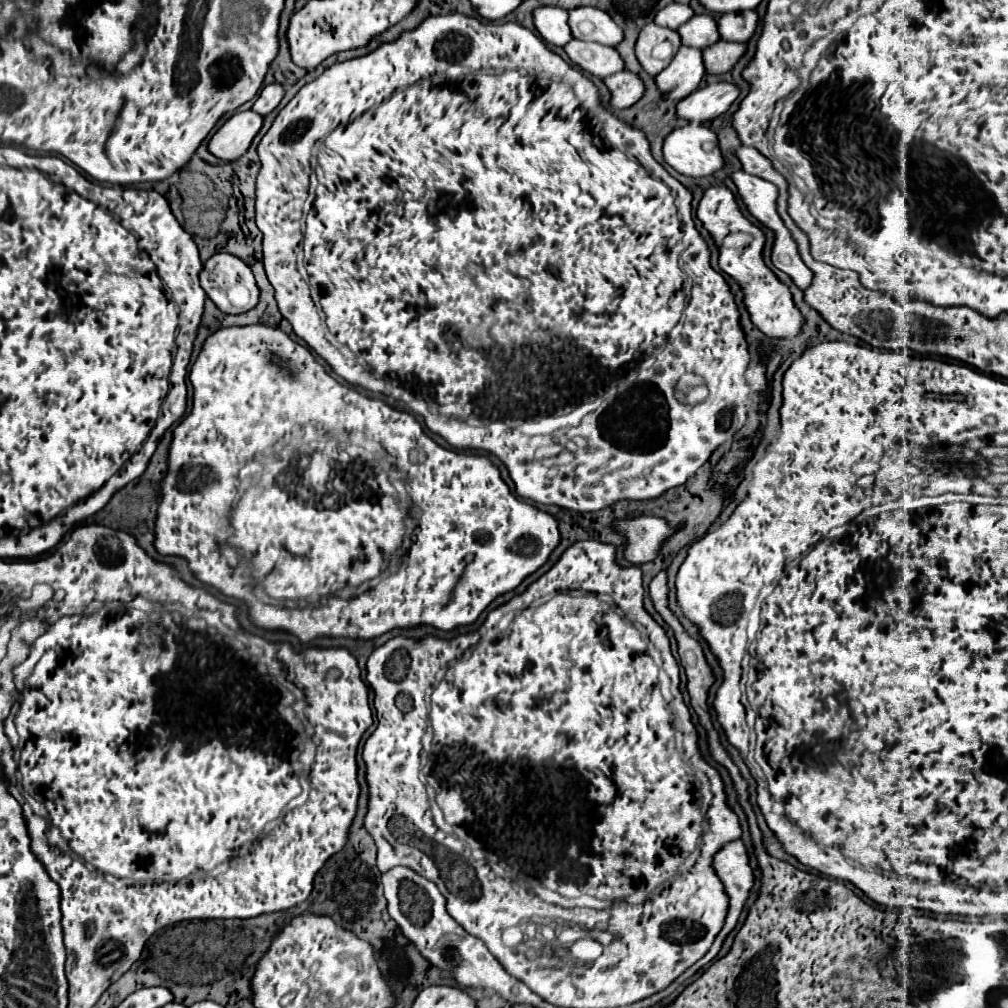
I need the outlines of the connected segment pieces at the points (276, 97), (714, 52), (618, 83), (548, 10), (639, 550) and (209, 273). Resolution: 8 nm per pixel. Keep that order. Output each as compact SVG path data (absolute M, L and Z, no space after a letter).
M277 82L269 84L269 86L265 86L259 92L259 98L253 104L253 110L257 114L261 114L261 116L267 116L269 112L273 112L279 106L279 102L283 100L283 96L285 96L285 88L281 84L277 84Z
M719 40L711 48L703 50L705 70L711 72L711 74L725 74L725 72L729 72L739 62L739 58L745 54L745 50L747 50L747 44L743 44L743 42Z
M627 70L607 76L605 84L611 90L611 106L617 110L631 108L633 104L637 104L643 98L643 92L645 92L643 80L639 80L639 76L635 76L633 72L627 72Z
M543 6L535 12L535 26L541 32L541 36L553 44L553 46L565 46L571 42L571 30L569 30L569 14L563 8L555 6Z
M639 516L633 520L619 520L615 528L623 532L629 540L625 550L625 558L631 564L645 564L657 556L661 544L671 536L671 528L663 518L655 516Z
M215 254L205 262L205 268L201 272L201 286L207 292L207 296L215 302L215 306L225 314L243 314L257 306L259 302L259 288L255 284L255 276L251 268L233 254Z

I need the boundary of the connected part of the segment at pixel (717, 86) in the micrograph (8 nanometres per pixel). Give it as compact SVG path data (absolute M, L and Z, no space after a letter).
M713 82L697 88L693 94L677 104L677 116L689 122L709 122L729 110L729 106L739 98L739 88L731 82Z

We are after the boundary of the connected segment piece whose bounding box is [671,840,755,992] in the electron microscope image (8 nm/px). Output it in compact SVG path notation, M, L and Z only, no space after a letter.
M741 840L729 842L727 846L723 846L723 848L715 854L715 870L717 870L717 874L719 874L721 882L725 884L725 892L727 892L727 896L729 896L729 912L727 912L727 918L725 918L723 932L719 932L719 934L717 934L717 938L715 938L715 942L713 942L711 950L709 950L709 952L707 952L699 962L695 962L695 964L693 964L693 966L683 974L683 976L679 976L679 978L671 984L671 992L673 992L673 990L677 990L677 986L681 986L687 978L691 978L693 974L697 974L705 964L709 964L709 962L719 954L723 940L725 940L725 938L727 938L727 934L737 926L737 920L739 920L739 916L741 916L741 912L743 912L743 908L745 908L745 902L751 898L751 892L753 892L753 886L755 886L755 874L753 874L753 868L751 868L751 864L749 864L747 848L745 848L745 844L743 844Z

